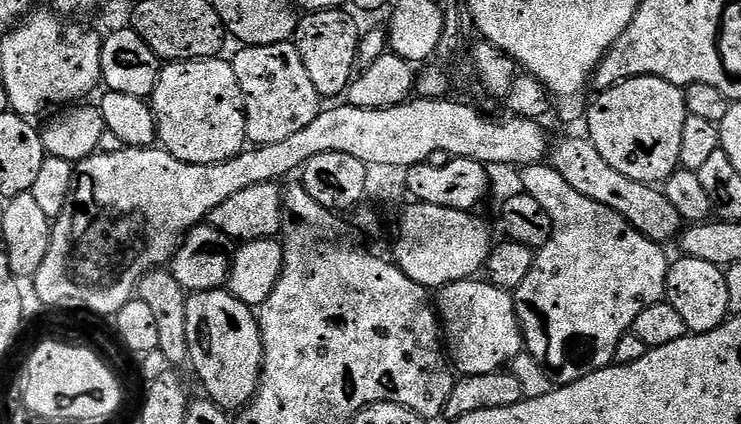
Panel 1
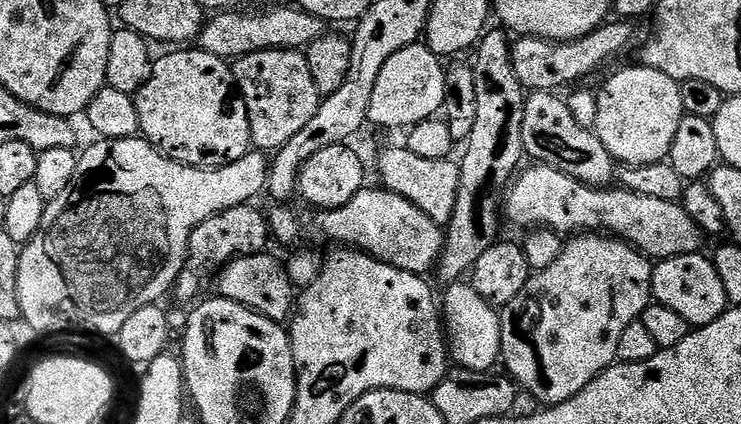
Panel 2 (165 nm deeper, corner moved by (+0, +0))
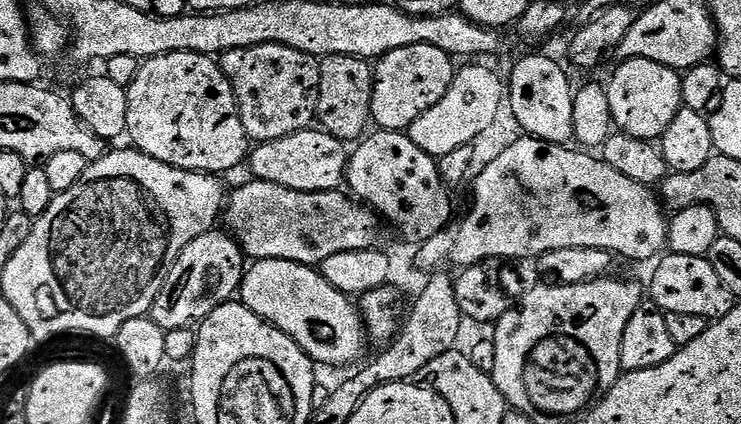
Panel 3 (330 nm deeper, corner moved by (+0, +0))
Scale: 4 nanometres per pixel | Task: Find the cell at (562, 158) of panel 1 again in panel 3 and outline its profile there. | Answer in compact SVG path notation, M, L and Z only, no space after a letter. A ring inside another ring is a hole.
M524 56L512 68L512 77L506 80L506 101L514 108L514 115L521 122L524 136L532 136L535 140L551 144L571 145L575 141L574 134L574 95L573 85L568 85L568 76L564 68L556 60L548 56Z

